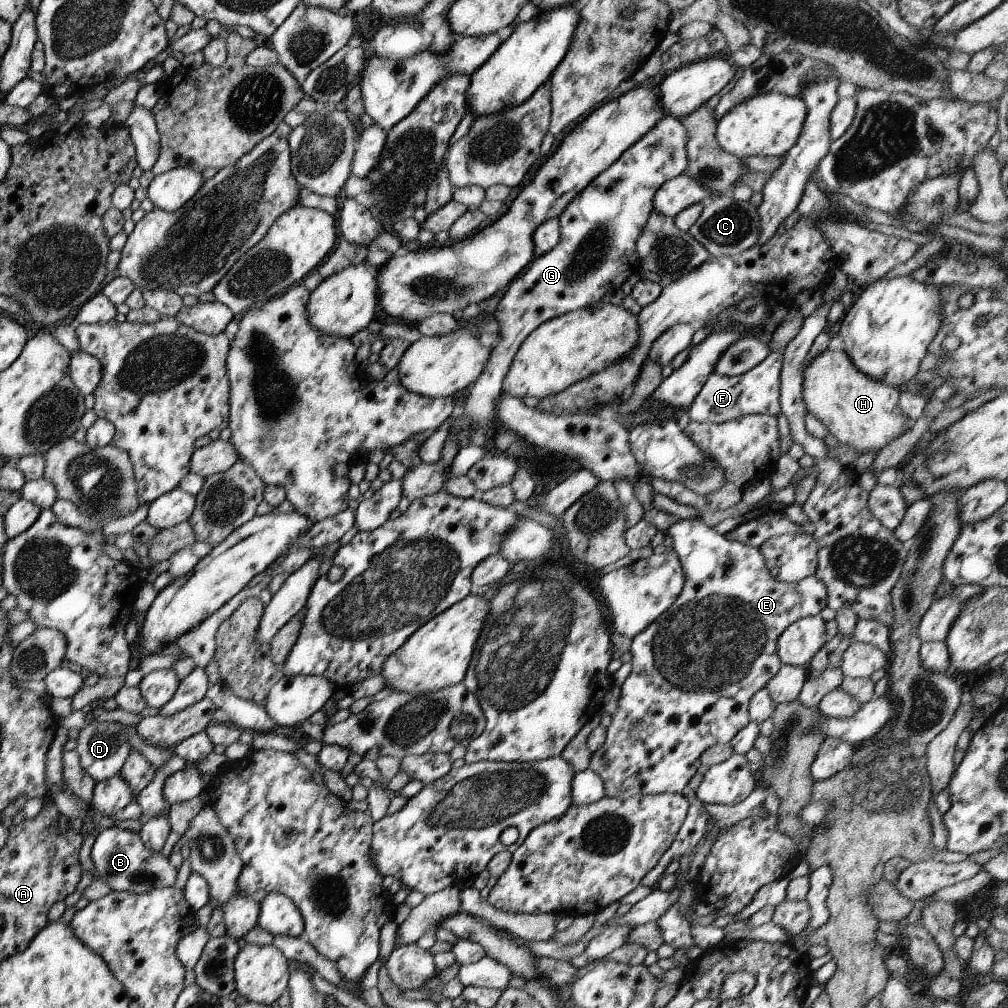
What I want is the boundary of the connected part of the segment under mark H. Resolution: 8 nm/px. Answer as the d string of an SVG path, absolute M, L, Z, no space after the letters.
M823 350L802 368L801 374L801 398L806 412L817 418L840 444L853 446L861 454L877 454L910 427L897 406L900 388L885 386L861 374L842 350Z

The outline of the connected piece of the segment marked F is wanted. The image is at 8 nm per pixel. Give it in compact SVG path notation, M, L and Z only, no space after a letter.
M770 352L747 372L732 377L721 376L715 372L707 376L705 384L692 400L687 414L691 422L711 422L716 425L731 419L749 414L769 414L776 416L780 411L779 398L779 370L781 370L783 355Z

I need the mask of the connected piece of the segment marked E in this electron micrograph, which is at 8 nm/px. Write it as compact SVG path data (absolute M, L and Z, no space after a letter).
M679 518L677 522L673 522L669 526L669 530L665 533L671 538L671 546L675 551L681 570L683 571L683 584L679 596L675 598L675 602L665 611L660 614L645 630L642 630L639 634L636 634L631 639L629 652L631 653L631 670L623 683L620 686L619 700L617 700L617 710L615 714L611 716L611 723L606 728L605 740L602 746L591 753L589 758L588 769L591 772L595 772L603 783L605 796L609 798L625 799L631 796L645 796L661 793L677 793L683 794L689 802L685 818L681 823L681 826L675 833L673 842L669 845L669 848L663 852L663 856L659 858L657 864L645 873L645 876L641 878L640 885L645 887L651 887L660 878L665 867L675 858L675 856L683 856L683 854L694 853L699 847L699 840L703 838L703 834L707 831L707 820L709 814L705 812L703 808L703 802L701 802L694 794L694 792L687 787L687 784L691 777L695 774L695 770L699 768L699 757L704 750L707 750L714 744L728 743L735 734L739 732L748 723L748 702L754 692L757 692L760 688L765 687L765 684L777 674L781 661L775 654L776 640L779 635L787 626L793 621L799 620L803 617L809 617L818 615L826 606L826 588L823 582L819 578L815 578L815 574L802 578L794 583L786 583L775 580L773 576L769 576L765 564L763 564L763 558L759 554L757 548L752 546L745 546L741 542L730 541L722 534L718 534L712 527L705 525L699 518Z

